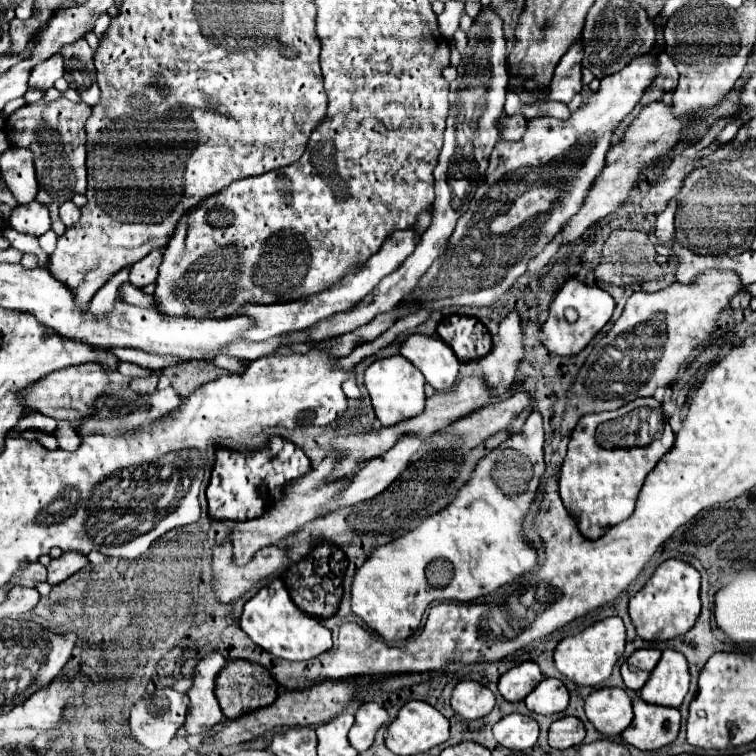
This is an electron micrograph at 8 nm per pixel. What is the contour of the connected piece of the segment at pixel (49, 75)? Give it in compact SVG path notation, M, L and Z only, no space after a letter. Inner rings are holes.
M54 55L42 63L38 63L28 77L28 89L30 91L46 91L50 89L56 79L60 79L64 73L64 65L62 65L62 55Z

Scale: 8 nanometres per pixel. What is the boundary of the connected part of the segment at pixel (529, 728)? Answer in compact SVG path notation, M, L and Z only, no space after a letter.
M506 715L494 725L494 737L512 751L526 751L538 741L538 723L528 715Z

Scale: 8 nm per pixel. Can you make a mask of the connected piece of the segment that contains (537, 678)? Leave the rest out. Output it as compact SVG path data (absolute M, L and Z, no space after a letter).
M524 661L500 677L498 691L506 701L524 701L542 679L540 667L534 661Z

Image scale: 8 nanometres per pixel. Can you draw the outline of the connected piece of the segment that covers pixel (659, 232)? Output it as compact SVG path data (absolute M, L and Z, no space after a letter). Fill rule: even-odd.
M672 199L666 209L662 213L656 215L656 229L654 229L654 235L660 243L670 243L674 239L674 215L676 215L676 199Z

